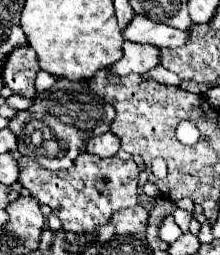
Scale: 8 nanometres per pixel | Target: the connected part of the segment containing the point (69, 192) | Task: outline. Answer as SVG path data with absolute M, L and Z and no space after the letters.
M81 153L73 167L47 171L39 163L27 157L19 157L19 183L31 191L31 195L49 205L51 211L61 219L65 231L91 233L95 227L105 225L111 215L123 207L137 205L139 195L139 167L133 159L121 161L119 157L101 159L91 153Z

